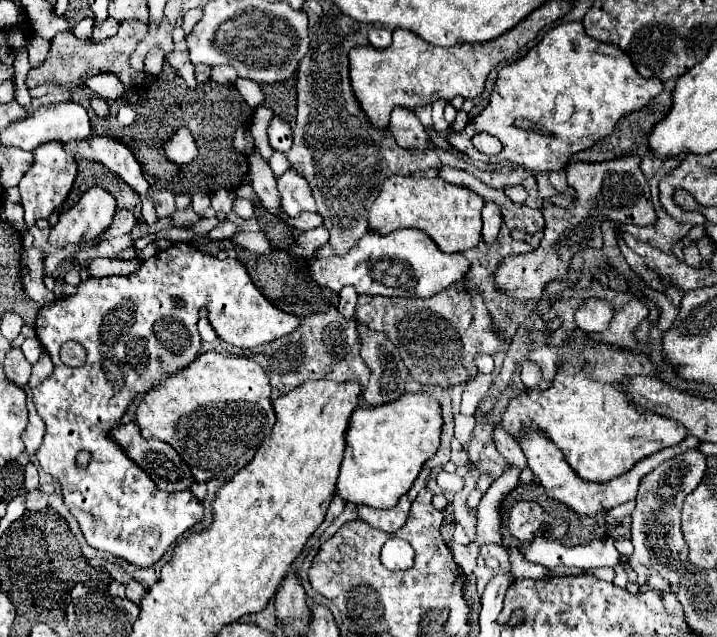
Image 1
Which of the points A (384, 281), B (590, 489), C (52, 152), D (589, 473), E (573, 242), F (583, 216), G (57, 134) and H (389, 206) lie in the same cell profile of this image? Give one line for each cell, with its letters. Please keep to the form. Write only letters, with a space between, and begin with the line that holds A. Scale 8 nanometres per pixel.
A
B
C
D
E F
G
H

